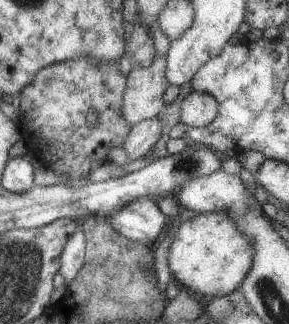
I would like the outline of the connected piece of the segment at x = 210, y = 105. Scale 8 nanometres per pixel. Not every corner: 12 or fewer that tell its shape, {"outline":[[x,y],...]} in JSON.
{"outline":[[192,90],[180,122],[204,128],[218,116],[217,99]]}

